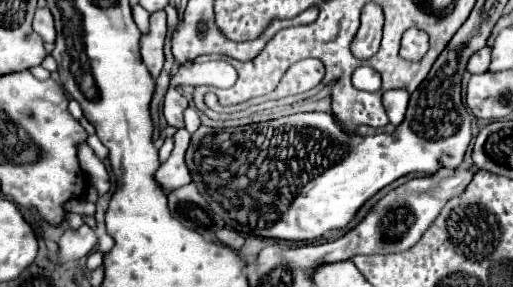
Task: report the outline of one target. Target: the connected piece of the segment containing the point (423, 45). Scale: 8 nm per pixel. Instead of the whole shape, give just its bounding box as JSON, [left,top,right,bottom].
[400,29,428,61]

